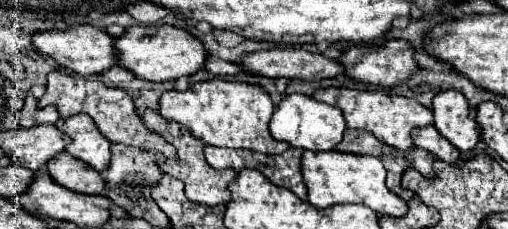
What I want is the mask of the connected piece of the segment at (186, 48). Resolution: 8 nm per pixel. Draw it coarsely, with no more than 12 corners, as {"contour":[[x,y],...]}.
{"contour":[[169,24],[115,38],[119,66],[149,82],[191,76],[203,44]]}

